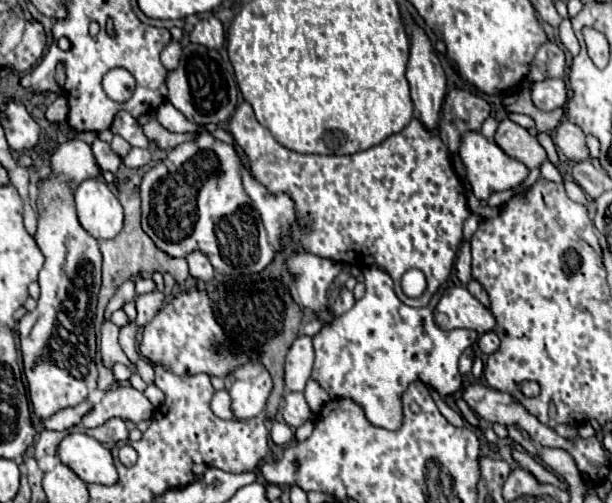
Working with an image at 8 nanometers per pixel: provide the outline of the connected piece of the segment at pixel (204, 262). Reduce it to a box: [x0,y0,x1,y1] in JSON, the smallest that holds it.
[187,252,215,282]

